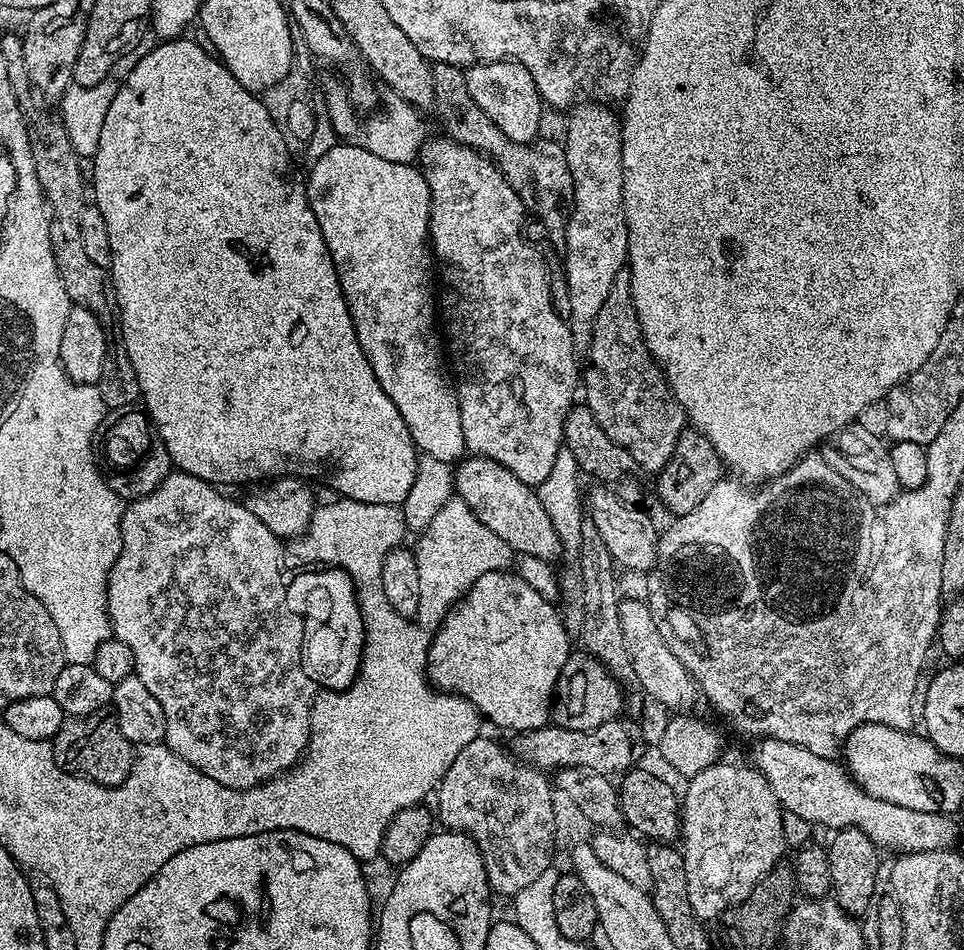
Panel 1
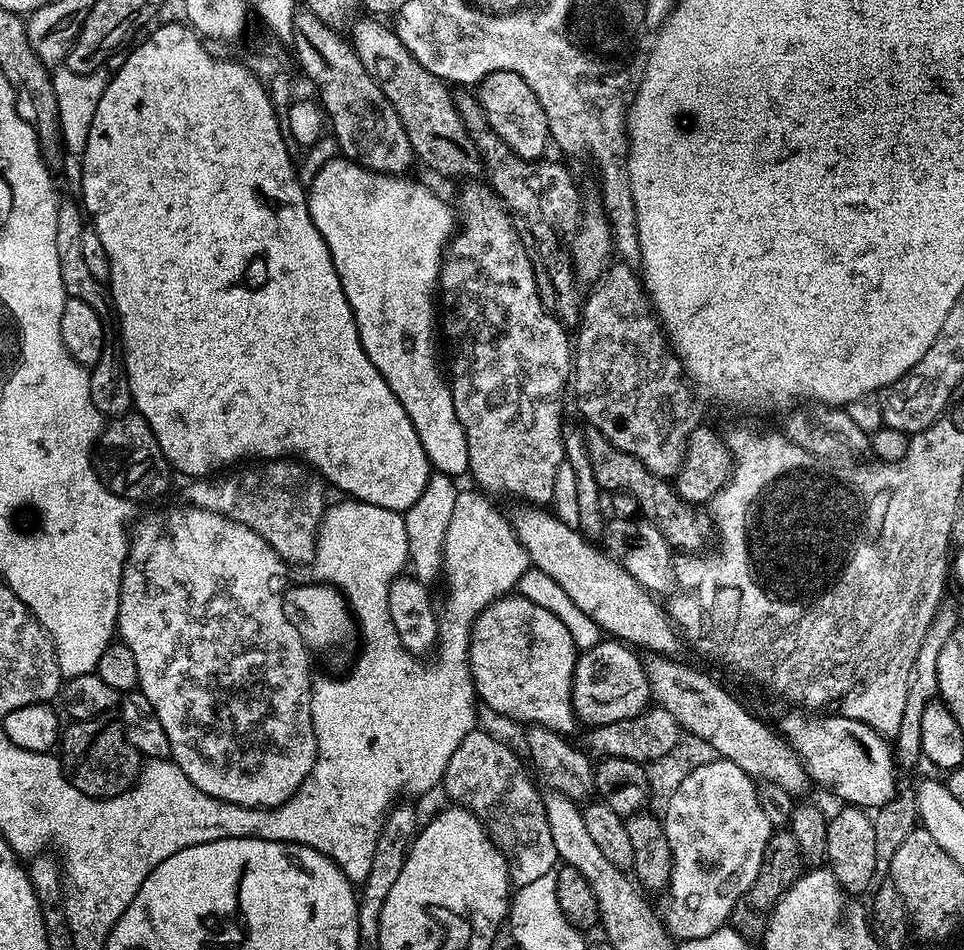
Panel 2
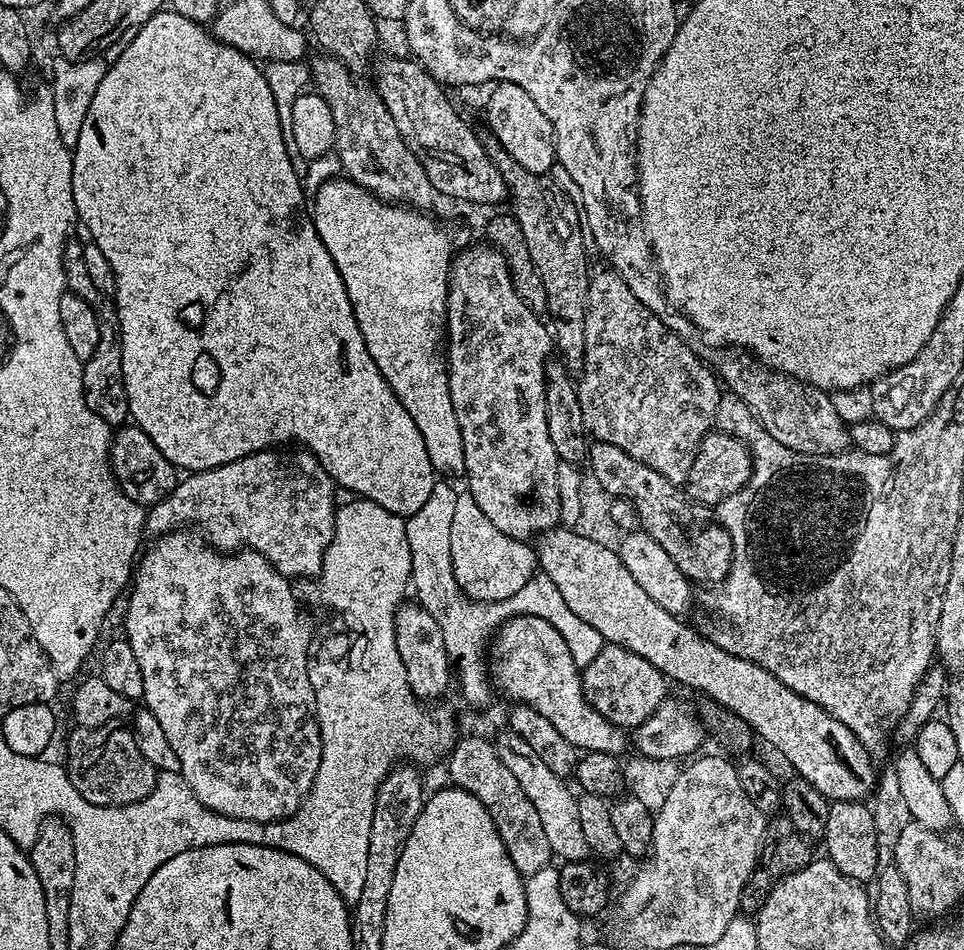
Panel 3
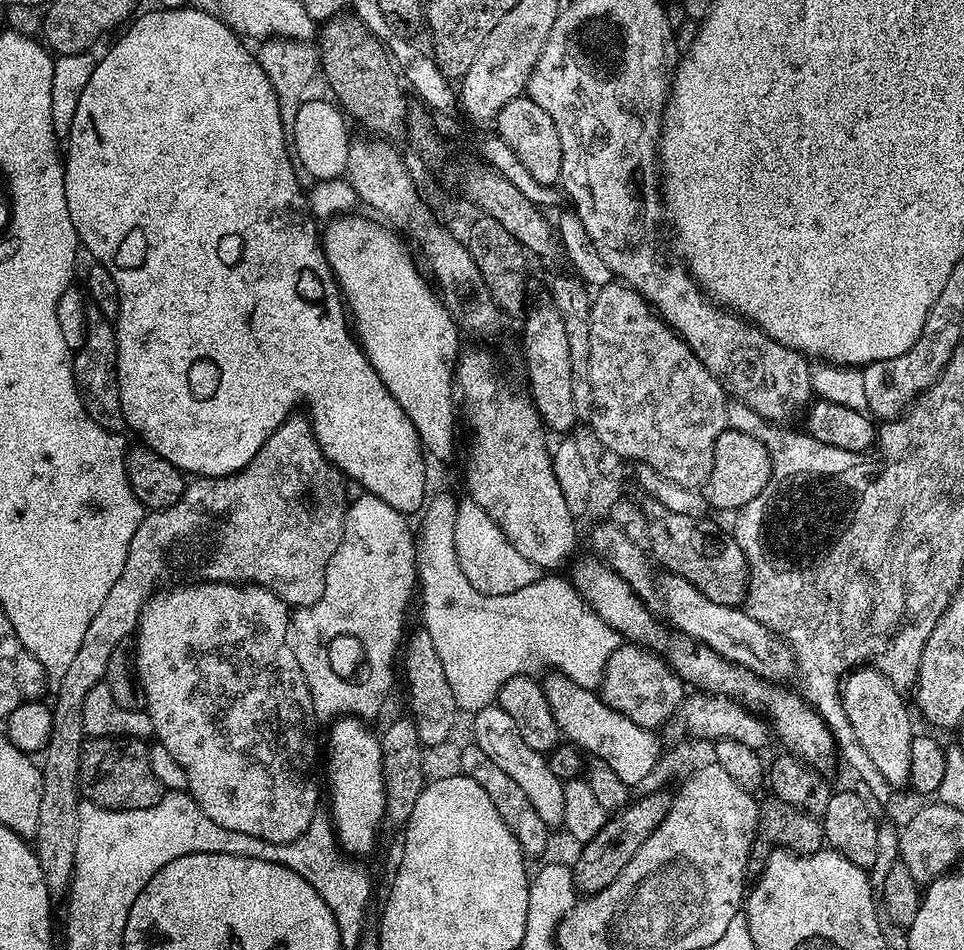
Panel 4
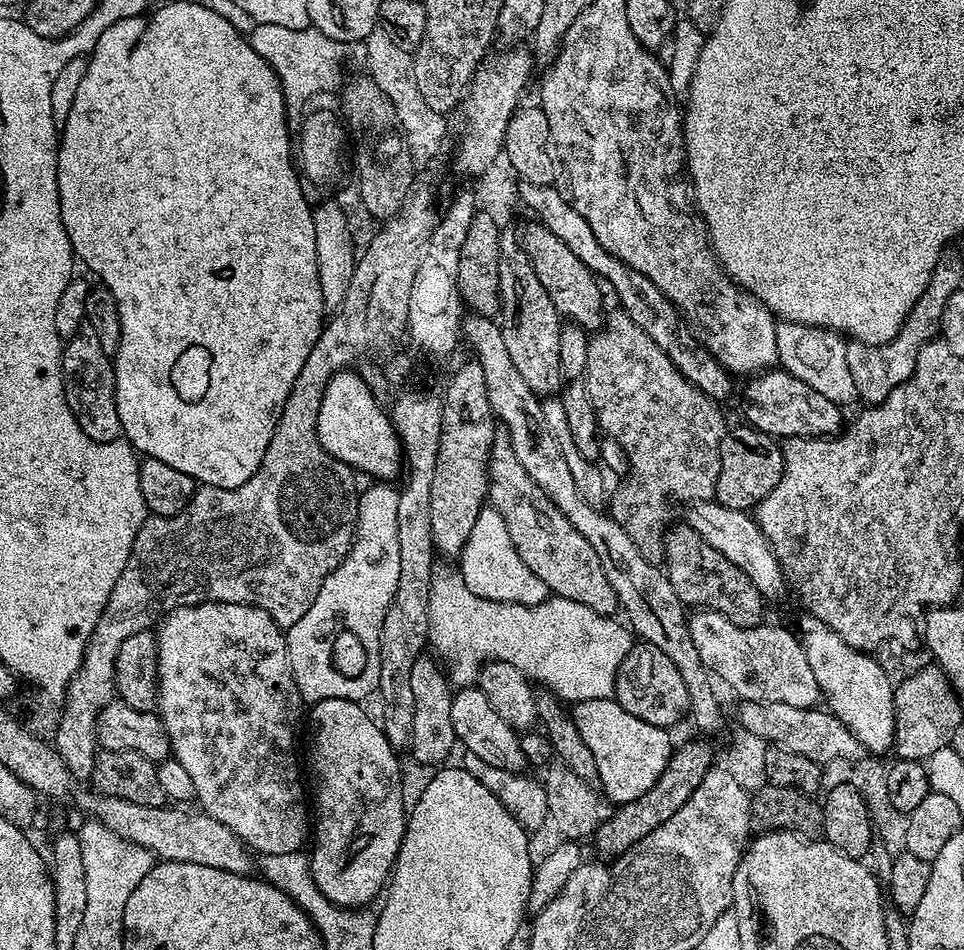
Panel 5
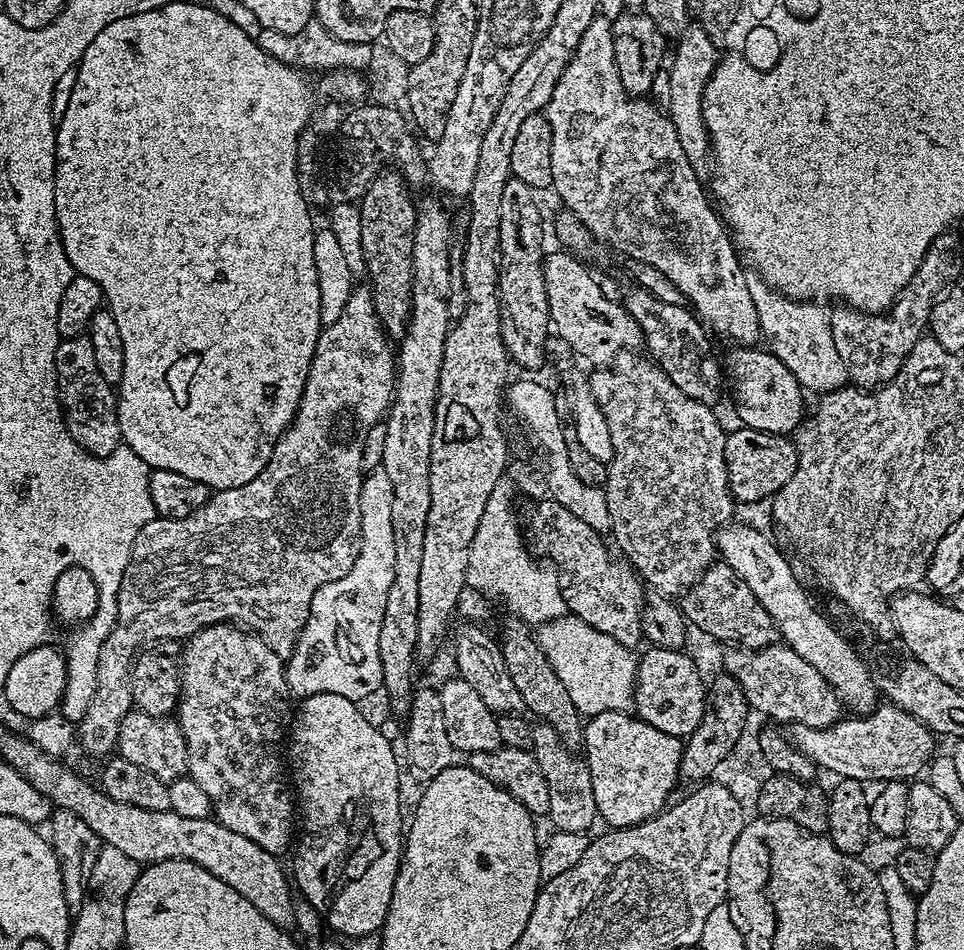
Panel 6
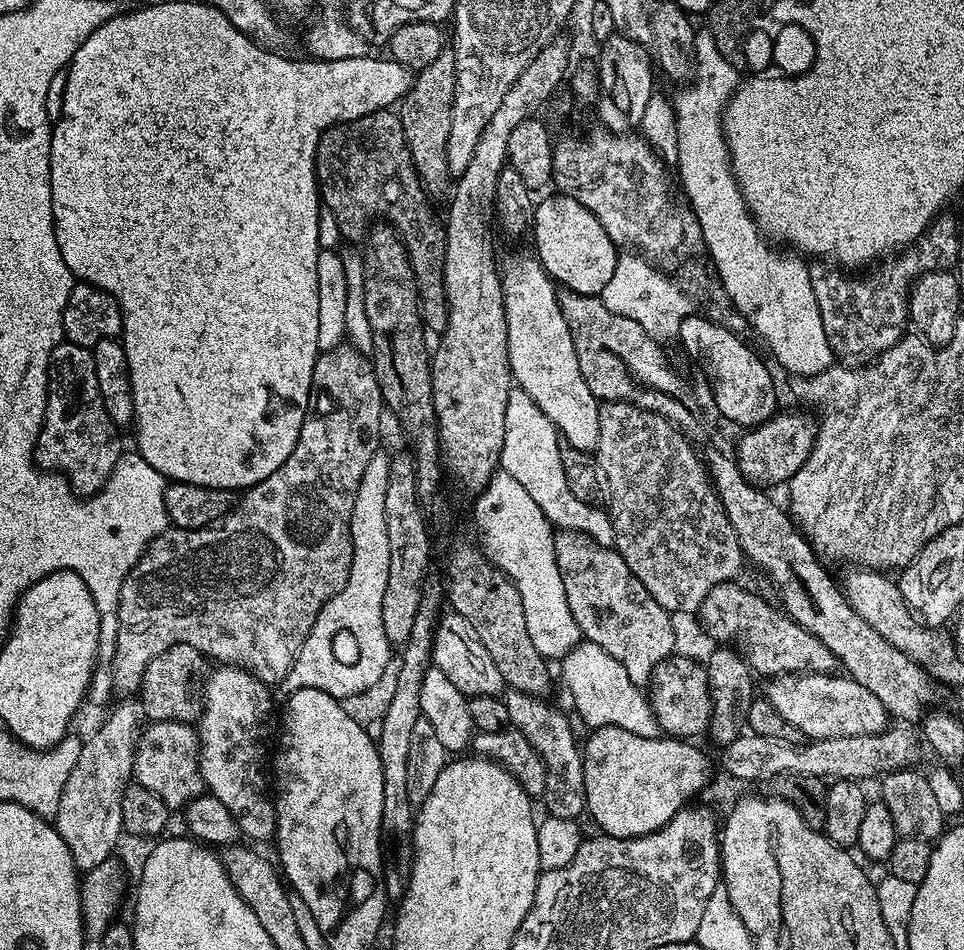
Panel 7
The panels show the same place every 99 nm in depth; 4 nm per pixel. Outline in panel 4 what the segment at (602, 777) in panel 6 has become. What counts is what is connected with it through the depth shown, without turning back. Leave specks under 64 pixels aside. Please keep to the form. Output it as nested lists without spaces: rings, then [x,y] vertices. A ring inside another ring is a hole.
[[[545,675],[542,687],[554,714],[554,722],[559,726],[565,741],[585,753],[588,751],[589,757],[606,762],[606,766],[610,766],[610,770],[614,770],[614,774],[629,786],[642,783],[651,772],[653,775],[657,771],[662,747],[656,741],[655,731],[638,726],[638,722],[630,722],[626,714],[618,714],[606,706],[606,702],[593,689],[578,686],[565,676]]]

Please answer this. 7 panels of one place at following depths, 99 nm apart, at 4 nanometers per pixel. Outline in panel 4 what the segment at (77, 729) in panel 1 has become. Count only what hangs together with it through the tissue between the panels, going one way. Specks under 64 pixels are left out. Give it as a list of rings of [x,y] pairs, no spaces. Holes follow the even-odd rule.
[[[94,738],[85,743],[80,757],[80,791],[87,803],[106,809],[146,809],[157,805],[164,789],[150,769],[147,743],[129,738]]]

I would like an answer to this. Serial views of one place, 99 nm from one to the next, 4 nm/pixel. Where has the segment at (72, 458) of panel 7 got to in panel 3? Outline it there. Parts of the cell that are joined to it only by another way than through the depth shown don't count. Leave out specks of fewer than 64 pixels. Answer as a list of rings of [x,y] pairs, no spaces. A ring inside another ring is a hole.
[[[76,238],[69,239],[64,246],[64,282],[67,291],[72,292],[82,302],[90,302],[90,306],[96,312],[98,318],[98,350],[84,364],[84,397],[86,406],[102,422],[110,426],[120,426],[129,419],[128,399],[126,398],[126,382],[122,378],[122,350],[120,349],[120,323],[116,320],[116,306],[109,297],[94,286],[90,279],[90,273],[86,270],[86,258],[84,257],[84,244],[76,241]]]

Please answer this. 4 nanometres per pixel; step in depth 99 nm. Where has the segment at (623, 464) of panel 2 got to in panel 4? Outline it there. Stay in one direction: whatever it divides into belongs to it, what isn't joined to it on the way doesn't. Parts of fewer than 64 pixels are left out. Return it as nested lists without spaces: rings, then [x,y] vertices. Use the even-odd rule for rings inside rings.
[[[645,499],[642,504],[645,520],[648,521],[647,551],[651,559],[661,564],[664,572],[673,572],[690,582],[710,602],[740,606],[745,603],[748,587],[748,563],[735,539],[707,532],[697,517],[674,514],[666,510],[662,502]]]

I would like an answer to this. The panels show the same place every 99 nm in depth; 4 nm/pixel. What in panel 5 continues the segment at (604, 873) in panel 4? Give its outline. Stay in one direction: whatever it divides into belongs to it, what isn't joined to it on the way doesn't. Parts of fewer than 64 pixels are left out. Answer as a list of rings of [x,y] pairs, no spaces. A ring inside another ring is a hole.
[[[692,738],[684,744],[688,744],[685,748],[677,747],[668,760],[666,770],[662,770],[658,782],[650,786],[650,790],[646,790],[642,798],[619,805],[609,820],[608,817],[601,819],[594,833],[594,841],[596,840],[597,850],[608,856],[604,858],[615,858],[631,851],[642,838],[646,838],[646,834],[662,826],[662,822],[670,822],[670,818],[674,818],[674,814],[678,814],[678,810],[686,806],[686,798],[690,798],[690,794],[698,790],[702,778],[706,778],[706,774],[714,767],[712,748],[707,743],[710,744],[707,739]]]

